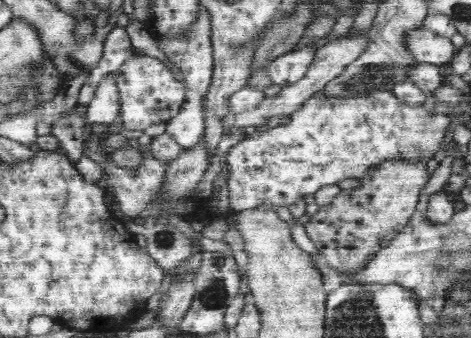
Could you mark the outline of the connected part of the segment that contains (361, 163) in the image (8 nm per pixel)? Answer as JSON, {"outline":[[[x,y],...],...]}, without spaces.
{"outline":[[[380,91],[380,94],[374,96],[374,100],[348,100],[347,97],[331,96],[330,93],[322,94],[322,92],[316,92],[314,96],[302,103],[302,106],[295,110],[287,118],[290,119],[290,124],[286,122],[286,126],[282,123],[274,128],[259,129],[258,132],[253,134],[250,138],[246,137],[238,144],[229,149],[227,157],[224,158],[228,165],[228,188],[230,189],[230,207],[235,210],[247,210],[247,208],[256,208],[256,204],[269,203],[274,206],[284,206],[295,202],[307,194],[314,194],[317,190],[320,190],[322,186],[329,184],[337,184],[344,178],[366,178],[370,172],[374,171],[380,163],[389,162],[390,159],[404,159],[408,162],[424,162],[424,158],[430,158],[432,154],[438,152],[438,148],[444,140],[444,134],[446,134],[446,128],[450,126],[450,118],[448,116],[442,116],[442,114],[434,114],[434,112],[428,112],[420,106],[408,106],[407,103],[400,102],[400,99],[396,98],[393,91]]]}

